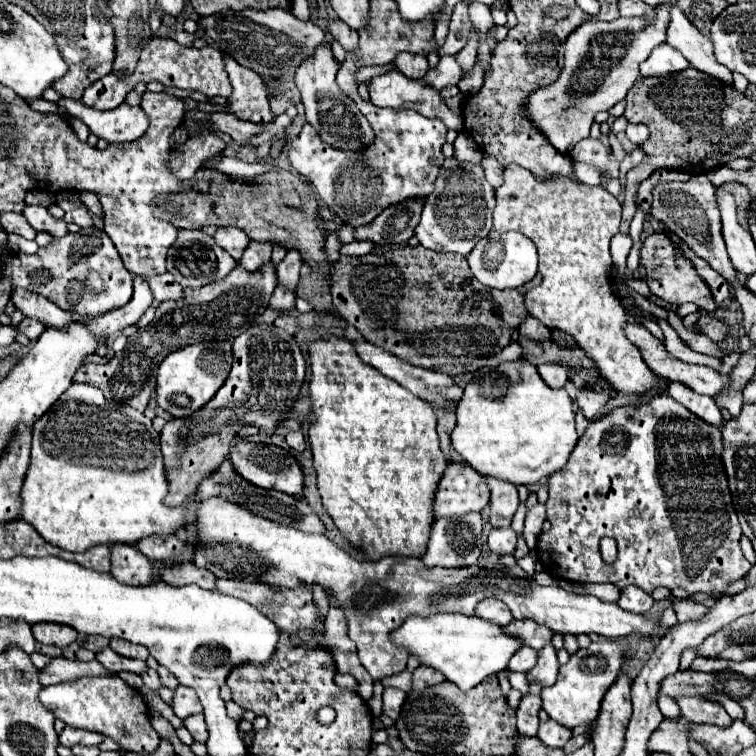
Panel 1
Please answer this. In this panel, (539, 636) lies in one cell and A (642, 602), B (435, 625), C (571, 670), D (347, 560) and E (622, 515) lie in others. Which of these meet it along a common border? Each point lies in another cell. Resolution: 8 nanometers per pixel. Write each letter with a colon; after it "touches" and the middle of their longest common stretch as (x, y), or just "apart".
A: apart
B: touches (510, 636)
C: apart
D: touches (535, 622)
E: apart

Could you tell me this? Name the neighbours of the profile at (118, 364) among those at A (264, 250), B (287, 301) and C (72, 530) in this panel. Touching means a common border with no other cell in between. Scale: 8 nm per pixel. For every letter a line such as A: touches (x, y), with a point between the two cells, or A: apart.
A: touches (252, 271)
B: touches (271, 295)
C: touches (113, 401)

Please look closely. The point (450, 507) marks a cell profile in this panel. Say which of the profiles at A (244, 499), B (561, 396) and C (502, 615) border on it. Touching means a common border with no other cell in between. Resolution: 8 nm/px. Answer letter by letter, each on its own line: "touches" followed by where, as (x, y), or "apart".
A: apart
B: touches (474, 469)
C: apart

